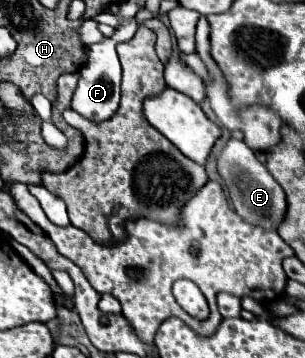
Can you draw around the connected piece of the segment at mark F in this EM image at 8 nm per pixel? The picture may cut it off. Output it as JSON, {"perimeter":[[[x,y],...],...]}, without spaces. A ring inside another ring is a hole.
{"perimeter":[[[135,18],[123,20],[119,26],[115,26],[115,32],[111,36],[105,36],[103,42],[99,44],[91,44],[85,48],[87,54],[87,62],[79,68],[79,82],[73,94],[73,102],[71,108],[79,110],[81,116],[85,116],[87,120],[93,122],[103,122],[109,120],[109,116],[113,116],[113,112],[117,112],[119,108],[119,86],[121,86],[121,66],[119,66],[119,58],[117,58],[117,46],[121,42],[127,42],[135,36],[137,30],[137,22]]]}

